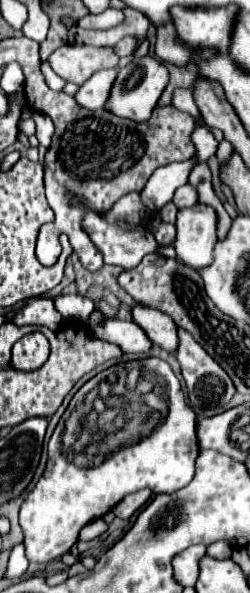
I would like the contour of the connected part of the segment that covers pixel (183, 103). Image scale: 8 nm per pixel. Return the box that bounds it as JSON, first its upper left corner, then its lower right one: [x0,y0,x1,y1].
[171,87,199,121]

